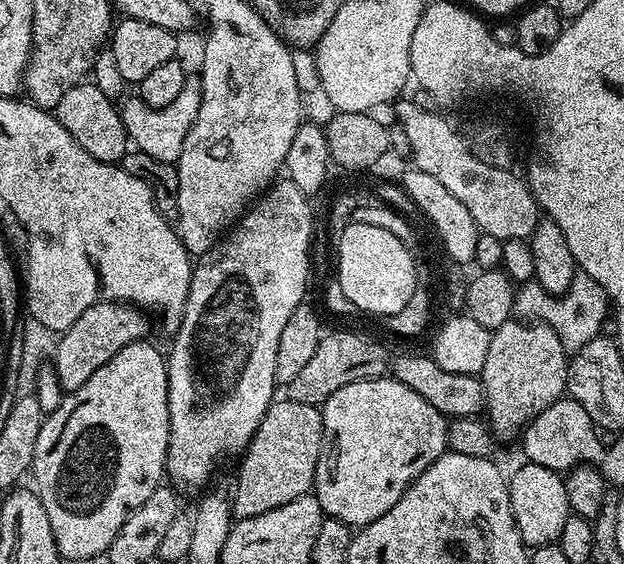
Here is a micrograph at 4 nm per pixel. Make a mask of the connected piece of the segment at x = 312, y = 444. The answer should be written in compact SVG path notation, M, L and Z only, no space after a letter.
M276 399L265 411L253 439L242 450L239 478L233 488L236 518L265 515L273 507L285 507L293 499L306 497L315 484L315 472L323 450L323 415L318 405Z

